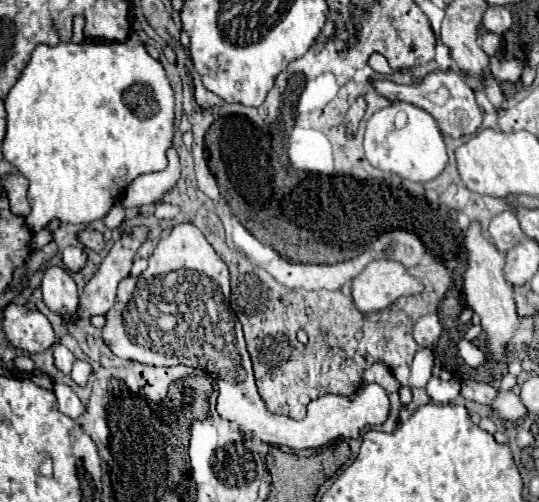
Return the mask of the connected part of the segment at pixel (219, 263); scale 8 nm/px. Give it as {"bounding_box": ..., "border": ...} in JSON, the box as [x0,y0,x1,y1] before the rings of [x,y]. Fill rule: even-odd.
{"bounding_box":[102,223,390,449],"border":[[[180,223],[172,229],[172,233],[162,239],[156,251],[150,257],[150,267],[140,277],[124,277],[120,281],[116,303],[112,311],[108,311],[106,325],[102,327],[102,339],[110,347],[110,351],[122,359],[138,361],[142,365],[156,367],[172,367],[172,365],[188,365],[200,367],[218,383],[218,405],[216,411],[222,419],[232,421],[240,427],[240,433],[246,439],[260,439],[268,445],[284,445],[290,449],[318,449],[328,441],[336,439],[358,439],[360,431],[368,425],[382,425],[390,413],[390,399],[386,391],[378,383],[366,383],[354,395],[322,395],[308,403],[308,413],[304,419],[296,421],[286,415],[274,415],[268,411],[264,401],[260,399],[254,383],[252,361],[246,349],[242,325],[234,311],[230,309],[230,271],[222,257],[214,251],[214,247],[206,241],[202,231],[192,223]],[[172,303],[176,303],[180,313],[172,313]]]}

